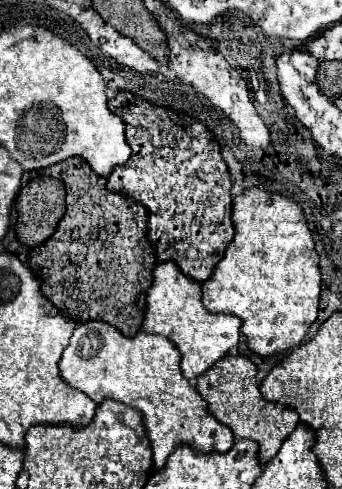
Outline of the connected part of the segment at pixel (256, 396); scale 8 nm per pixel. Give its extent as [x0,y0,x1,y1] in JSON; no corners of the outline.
[198,356,298,464]

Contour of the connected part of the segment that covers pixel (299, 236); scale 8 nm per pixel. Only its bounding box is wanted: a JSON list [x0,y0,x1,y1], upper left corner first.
[202,188,320,356]

